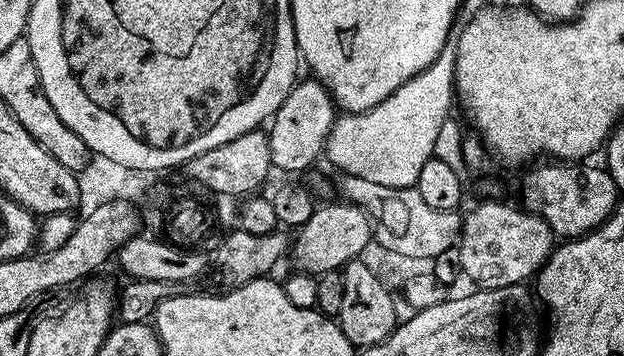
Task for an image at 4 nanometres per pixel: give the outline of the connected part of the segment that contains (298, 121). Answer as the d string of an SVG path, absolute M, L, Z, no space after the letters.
M306 77L307 79L300 78L298 82L296 82L295 88L291 90L289 93L289 97L285 97L285 101L278 107L275 111L275 114L271 116L269 120L269 130L267 131L267 140L269 141L269 149L271 150L271 165L272 168L278 169L279 167L283 171L303 171L306 172L308 169L306 167L311 167L315 163L315 158L322 156L324 154L327 138L329 137L329 133L331 132L331 127L335 124L337 118L337 108L335 106L335 100L332 99L331 94L327 92L326 89L323 88L323 84L319 82L318 79L314 77Z

